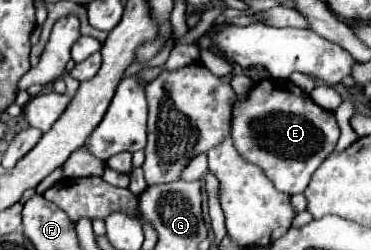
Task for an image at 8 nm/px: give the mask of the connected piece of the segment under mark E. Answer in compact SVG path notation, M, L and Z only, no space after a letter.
M288 79L258 81L248 93L236 95L232 105L230 135L236 151L254 163L282 193L302 193L312 173L334 151L340 129L332 111L312 103L310 95Z

